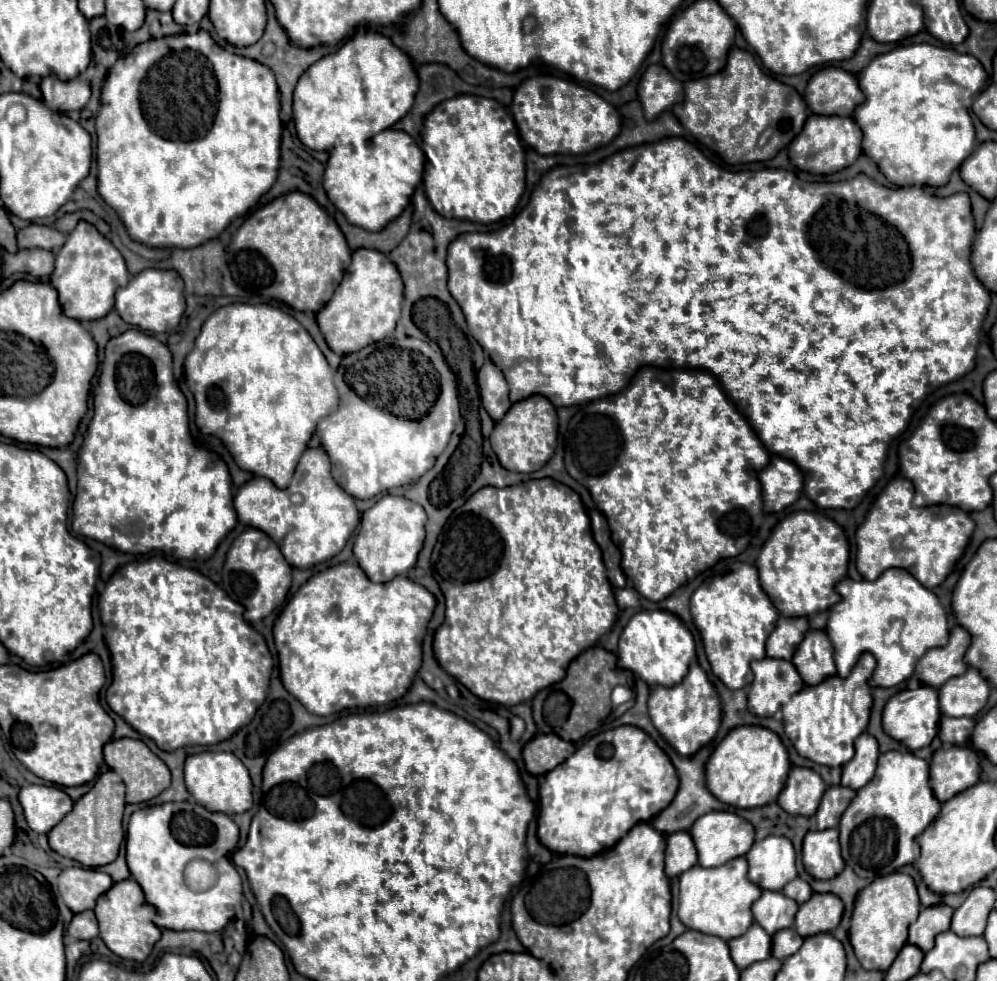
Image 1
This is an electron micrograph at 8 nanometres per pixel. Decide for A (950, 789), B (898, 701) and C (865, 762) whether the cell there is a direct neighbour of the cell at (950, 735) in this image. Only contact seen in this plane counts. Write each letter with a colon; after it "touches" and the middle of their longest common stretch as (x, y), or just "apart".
A: touches (956, 745)
B: touches (938, 725)
C: apart

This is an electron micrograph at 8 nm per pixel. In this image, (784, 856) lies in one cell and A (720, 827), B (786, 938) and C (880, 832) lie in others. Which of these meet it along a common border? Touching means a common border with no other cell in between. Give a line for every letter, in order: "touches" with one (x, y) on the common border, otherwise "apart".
A: touches (750, 847)
B: apart
C: apart

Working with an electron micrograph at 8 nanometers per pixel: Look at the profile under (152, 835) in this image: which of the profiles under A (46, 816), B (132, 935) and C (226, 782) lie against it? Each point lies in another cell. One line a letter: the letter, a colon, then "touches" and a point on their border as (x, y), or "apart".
A: apart
B: touches (147, 902)
C: touches (208, 809)

